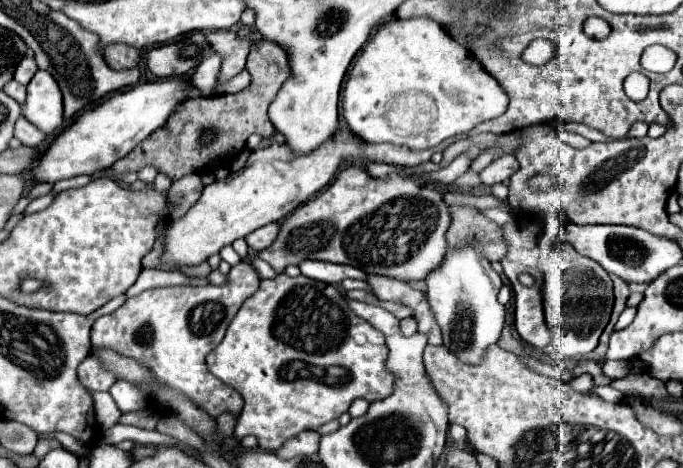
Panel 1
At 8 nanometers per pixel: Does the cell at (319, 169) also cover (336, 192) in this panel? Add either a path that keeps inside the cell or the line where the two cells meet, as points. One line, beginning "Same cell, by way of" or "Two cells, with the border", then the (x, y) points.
Two cells, with the border (280, 223), (296, 210), (298, 206), (305, 204), (310, 198), (315, 197), (317, 193), (320, 193), (327, 187), (344, 164), (362, 164)

